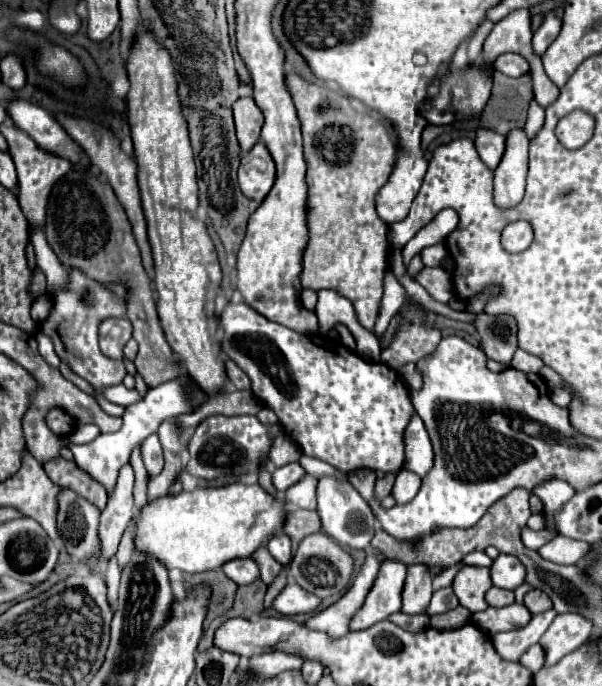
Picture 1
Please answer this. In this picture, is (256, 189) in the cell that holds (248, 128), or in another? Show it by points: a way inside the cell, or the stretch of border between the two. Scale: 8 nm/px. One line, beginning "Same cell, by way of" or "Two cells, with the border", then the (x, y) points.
Two cells, with the border (243, 153), (248, 153), (259, 141), (261, 141)

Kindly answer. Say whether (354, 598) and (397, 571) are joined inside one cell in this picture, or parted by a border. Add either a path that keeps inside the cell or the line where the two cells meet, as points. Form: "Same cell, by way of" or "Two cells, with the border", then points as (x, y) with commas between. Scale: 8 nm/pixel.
Two cells, with the border (349, 631), (349, 623), (352, 616), (362, 607), (368, 592), (376, 581), (381, 561)

